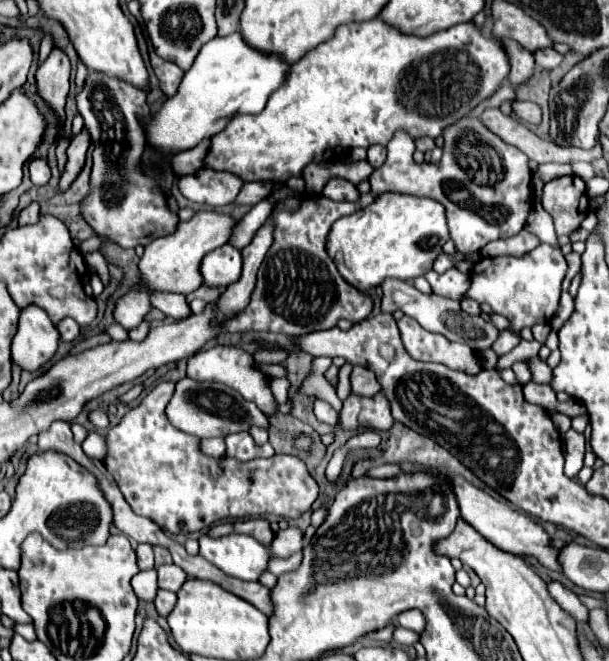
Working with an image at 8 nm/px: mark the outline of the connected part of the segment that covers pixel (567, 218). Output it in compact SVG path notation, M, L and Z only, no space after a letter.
M579 176L551 180L543 188L541 204L553 216L557 236L569 236L581 226L589 210L585 182Z

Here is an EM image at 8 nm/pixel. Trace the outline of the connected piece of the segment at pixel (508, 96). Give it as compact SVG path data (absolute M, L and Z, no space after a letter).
M509 84L501 86L493 96L490 97L490 107L500 107L500 105L506 100L515 100L516 91L515 88Z

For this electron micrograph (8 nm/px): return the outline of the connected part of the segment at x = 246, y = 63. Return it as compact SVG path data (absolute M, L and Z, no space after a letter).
M239 32L223 36L223 38L217 36L215 40L209 40L199 50L191 70L185 72L179 92L173 98L169 98L155 116L149 116L143 120L149 144L159 148L163 154L177 154L177 152L197 146L203 138L211 138L217 132L221 132L235 114L259 114L265 108L273 90L277 90L285 84L289 70L291 70L291 64L285 62L283 56L267 54L257 48L251 48L249 44L245 44L245 40L241 38Z

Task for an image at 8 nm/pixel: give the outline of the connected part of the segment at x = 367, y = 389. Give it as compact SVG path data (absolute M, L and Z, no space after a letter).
M353 366L351 390L353 394L359 394L359 396L375 396L377 392L381 392L381 384L377 382L373 370L363 366Z

